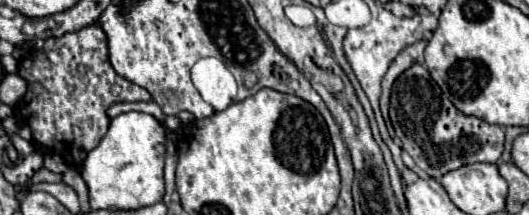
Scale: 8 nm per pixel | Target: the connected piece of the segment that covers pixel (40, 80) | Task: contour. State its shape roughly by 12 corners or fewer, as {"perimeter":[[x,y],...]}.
{"perimeter":[[100,24],[18,62],[40,150],[82,168],[112,104],[152,100],[110,66]]}

